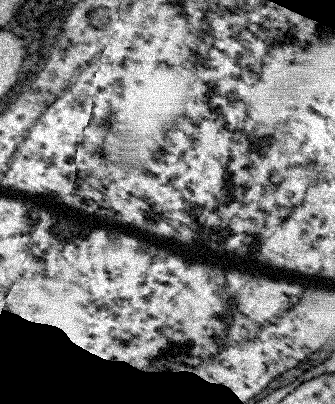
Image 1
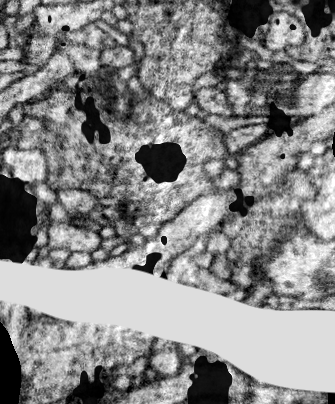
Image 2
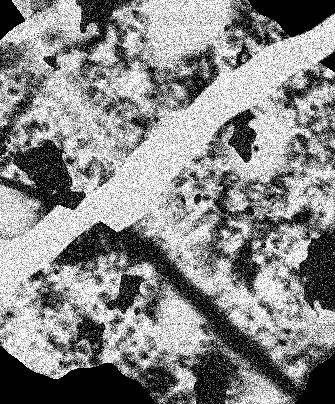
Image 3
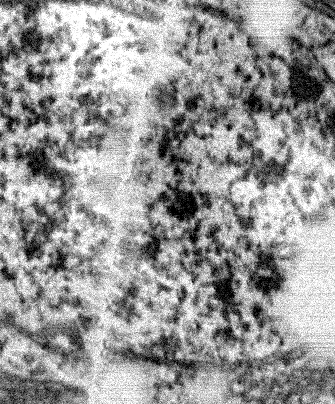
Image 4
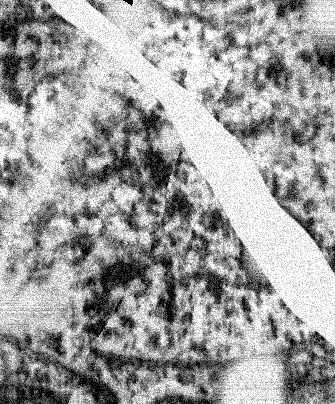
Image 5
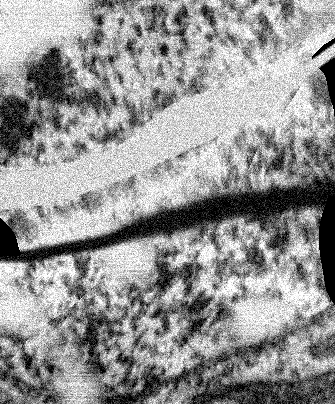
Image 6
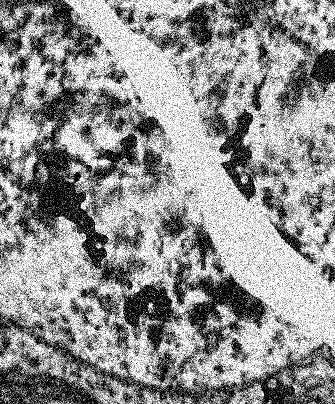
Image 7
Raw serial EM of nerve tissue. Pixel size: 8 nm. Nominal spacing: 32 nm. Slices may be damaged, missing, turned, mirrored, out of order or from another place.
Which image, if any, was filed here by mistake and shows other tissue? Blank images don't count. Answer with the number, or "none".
2

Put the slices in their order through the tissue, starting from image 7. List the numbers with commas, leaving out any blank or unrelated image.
7, 1, 5, 3, 4, 6

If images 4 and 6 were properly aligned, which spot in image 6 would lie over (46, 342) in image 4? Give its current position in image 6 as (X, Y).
(264, 342)

